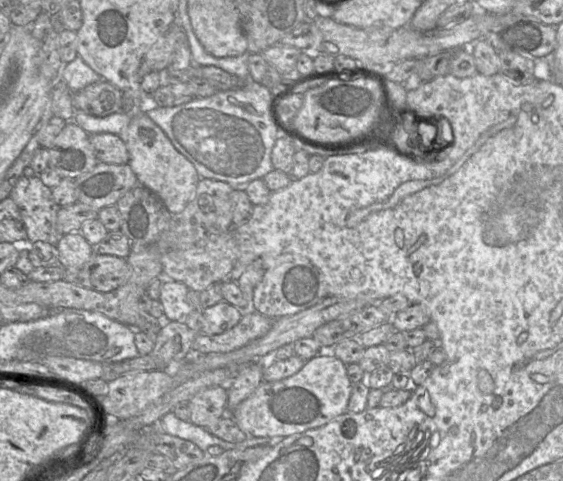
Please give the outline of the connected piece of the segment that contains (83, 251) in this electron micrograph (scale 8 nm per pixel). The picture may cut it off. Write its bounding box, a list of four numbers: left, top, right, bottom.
[56,232,95,268]

